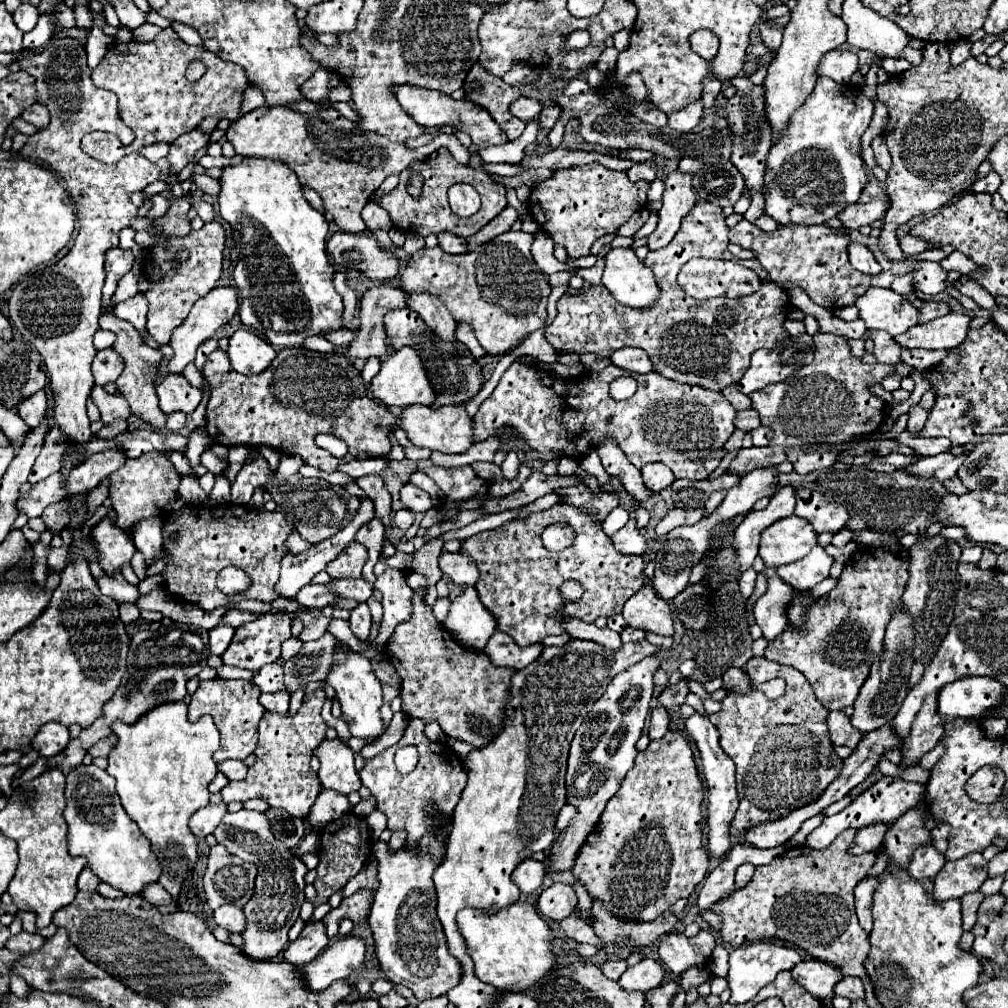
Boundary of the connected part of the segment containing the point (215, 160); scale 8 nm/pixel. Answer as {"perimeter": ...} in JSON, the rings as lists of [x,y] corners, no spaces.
{"perimeter":[[[205,155],[201,161],[199,161],[199,165],[203,165],[205,169],[207,167],[225,167],[225,165],[235,165],[235,163],[241,163],[241,155],[237,155],[237,157],[233,157],[233,159],[227,159],[227,157],[211,157],[211,155]]]}

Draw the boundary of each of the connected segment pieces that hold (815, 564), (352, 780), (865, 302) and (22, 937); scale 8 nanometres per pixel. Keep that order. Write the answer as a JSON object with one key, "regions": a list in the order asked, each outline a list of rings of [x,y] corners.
{"regions":[[[[815,547],[807,557],[795,561],[793,565],[781,565],[777,575],[797,591],[809,591],[813,585],[829,577],[829,569],[833,565],[833,557],[825,553],[823,547]]],[[[323,739],[321,745],[317,745],[317,749],[313,749],[313,755],[321,763],[317,775],[325,789],[333,789],[341,795],[359,791],[361,779],[355,771],[355,757],[345,741]]],[[[869,287],[861,297],[857,297],[855,305],[867,329],[883,329],[893,337],[917,325],[919,319],[919,311],[893,289]]],[[[21,931],[19,935],[11,935],[9,941],[5,943],[7,949],[15,951],[15,953],[21,953],[21,955],[27,955],[31,951],[37,951],[41,945],[45,943],[45,939],[37,933],[27,933],[27,931]]]]}

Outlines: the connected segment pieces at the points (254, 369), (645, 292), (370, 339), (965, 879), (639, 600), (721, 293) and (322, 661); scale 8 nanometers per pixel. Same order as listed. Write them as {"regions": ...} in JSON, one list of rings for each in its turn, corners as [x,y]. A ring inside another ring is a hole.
{"regions":[[[[245,329],[233,333],[227,353],[231,367],[243,375],[263,373],[273,363],[273,357],[277,357],[277,351],[269,343]]],[[[611,249],[607,253],[603,285],[627,307],[651,307],[659,297],[653,271],[637,259],[633,249]]],[[[379,283],[367,289],[361,297],[361,327],[351,341],[347,355],[355,359],[369,359],[369,357],[383,357],[387,353],[387,335],[383,331],[383,317],[387,311],[405,307],[407,295],[403,289],[397,289],[389,283]]],[[[971,853],[957,861],[947,861],[933,879],[933,895],[937,901],[959,899],[965,893],[977,891],[987,879],[987,861],[981,853]]],[[[645,583],[623,607],[623,617],[627,625],[653,631],[657,635],[673,637],[673,619],[671,607],[665,599],[657,595],[657,591]]],[[[691,259],[679,271],[679,287],[695,297],[695,299],[713,299],[713,297],[731,297],[739,299],[749,293],[755,293],[761,287],[761,279],[755,271],[735,263],[735,261],[721,261],[721,259]]],[[[325,633],[321,639],[303,643],[301,651],[283,665],[283,683],[289,693],[311,681],[325,681],[329,675],[329,665],[333,665],[333,647],[337,639]]]]}

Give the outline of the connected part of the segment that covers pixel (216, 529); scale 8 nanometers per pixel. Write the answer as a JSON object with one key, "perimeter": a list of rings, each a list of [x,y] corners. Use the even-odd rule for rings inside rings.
{"perimeter":[[[235,503],[217,505],[187,505],[175,521],[167,523],[163,529],[163,551],[161,557],[171,557],[161,571],[165,579],[165,589],[179,601],[195,603],[203,611],[213,611],[227,603],[239,603],[243,599],[259,599],[271,603],[279,597],[275,583],[279,577],[281,559],[287,555],[287,537],[293,527],[279,511],[259,511],[253,507],[243,507]],[[177,533],[177,539],[173,535]],[[233,565],[243,569],[253,585],[249,591],[227,597],[215,587],[215,579],[221,569]]]}

